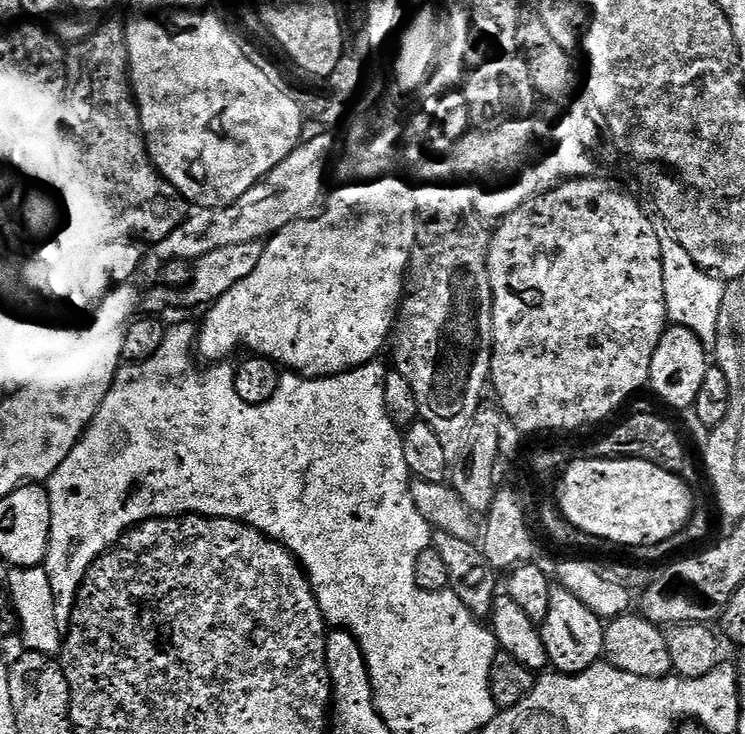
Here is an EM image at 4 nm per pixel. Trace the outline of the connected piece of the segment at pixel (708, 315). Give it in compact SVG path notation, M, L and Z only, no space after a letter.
M664 227L658 231L658 242L662 246L662 274L669 321L677 328L685 328L693 332L704 345L715 345L725 281L719 275L704 271L696 265L690 254Z

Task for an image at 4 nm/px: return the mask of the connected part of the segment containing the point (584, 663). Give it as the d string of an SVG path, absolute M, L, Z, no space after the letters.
M560 585L550 594L549 610L539 629L549 665L555 671L570 674L585 672L605 653L604 622Z

